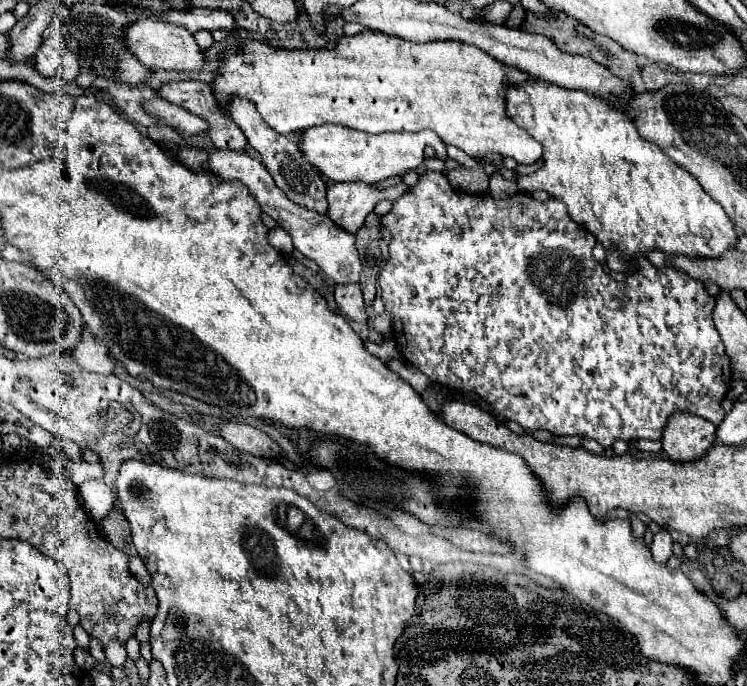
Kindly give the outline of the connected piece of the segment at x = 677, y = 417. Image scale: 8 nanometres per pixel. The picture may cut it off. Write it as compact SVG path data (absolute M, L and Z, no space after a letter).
M687 412L673 414L661 438L663 452L675 462L697 460L715 444L715 432L717 426L705 418Z

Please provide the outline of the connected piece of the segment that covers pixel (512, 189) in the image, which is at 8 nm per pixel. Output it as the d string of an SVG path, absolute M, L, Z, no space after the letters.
M495 174L489 179L488 194L494 199L505 199L518 192L515 181L504 179L501 175Z

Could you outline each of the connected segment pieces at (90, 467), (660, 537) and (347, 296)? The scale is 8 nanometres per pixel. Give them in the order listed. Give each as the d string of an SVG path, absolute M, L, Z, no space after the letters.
M79 464L75 466L77 470L73 474L69 474L69 478L79 486L79 482L83 482L85 478L101 478L103 476L103 468L101 464Z
M661 528L661 530L655 534L653 544L651 544L651 552L653 552L655 562L661 562L661 564L663 564L663 562L667 562L667 560L669 560L669 556L673 554L671 544L673 544L673 540L671 540L669 532Z
M339 284L335 288L335 300L339 310L355 320L355 322L365 322L367 320L367 312L365 312L365 300L363 300L363 292L359 288L359 284Z

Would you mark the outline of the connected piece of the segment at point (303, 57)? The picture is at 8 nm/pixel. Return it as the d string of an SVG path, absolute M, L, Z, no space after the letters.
M361 32L341 38L331 48L314 50L281 49L256 40L242 40L239 46L223 52L219 72L221 76L213 82L219 106L225 110L225 102L233 96L249 98L257 106L261 118L279 134L321 124L339 124L367 134L419 132L429 128L437 132L445 144L453 144L473 158L497 152L515 158L519 164L533 164L543 154L543 144L505 114L509 86L527 82L531 74L507 66L485 50L463 42L417 44L381 32Z

